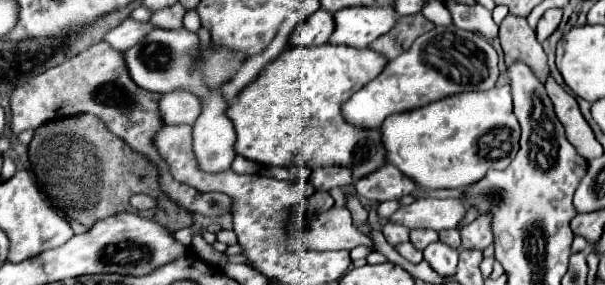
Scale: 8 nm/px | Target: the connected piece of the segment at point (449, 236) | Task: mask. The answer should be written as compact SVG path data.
M451 229L451 231L441 231L441 233L439 233L439 239L441 239L443 243L451 245L453 249L459 249L459 245L461 245L461 235L459 235L459 231L457 231L457 229Z

